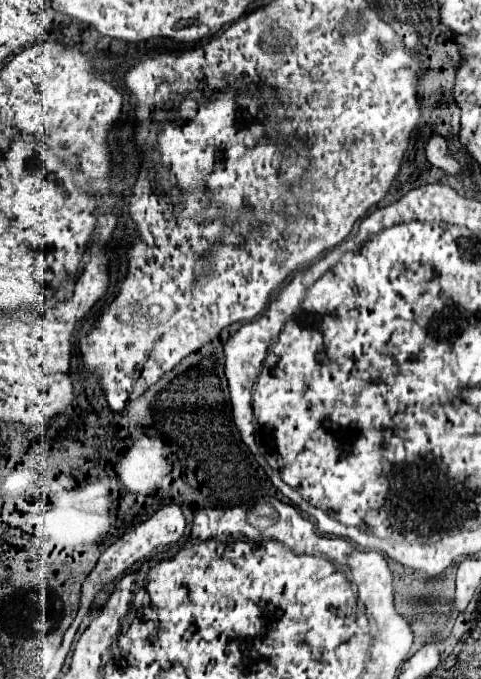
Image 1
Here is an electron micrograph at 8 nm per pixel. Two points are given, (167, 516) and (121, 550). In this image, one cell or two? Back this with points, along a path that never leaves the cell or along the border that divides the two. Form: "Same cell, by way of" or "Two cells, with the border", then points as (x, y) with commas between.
Same cell, by way of (144, 533)

